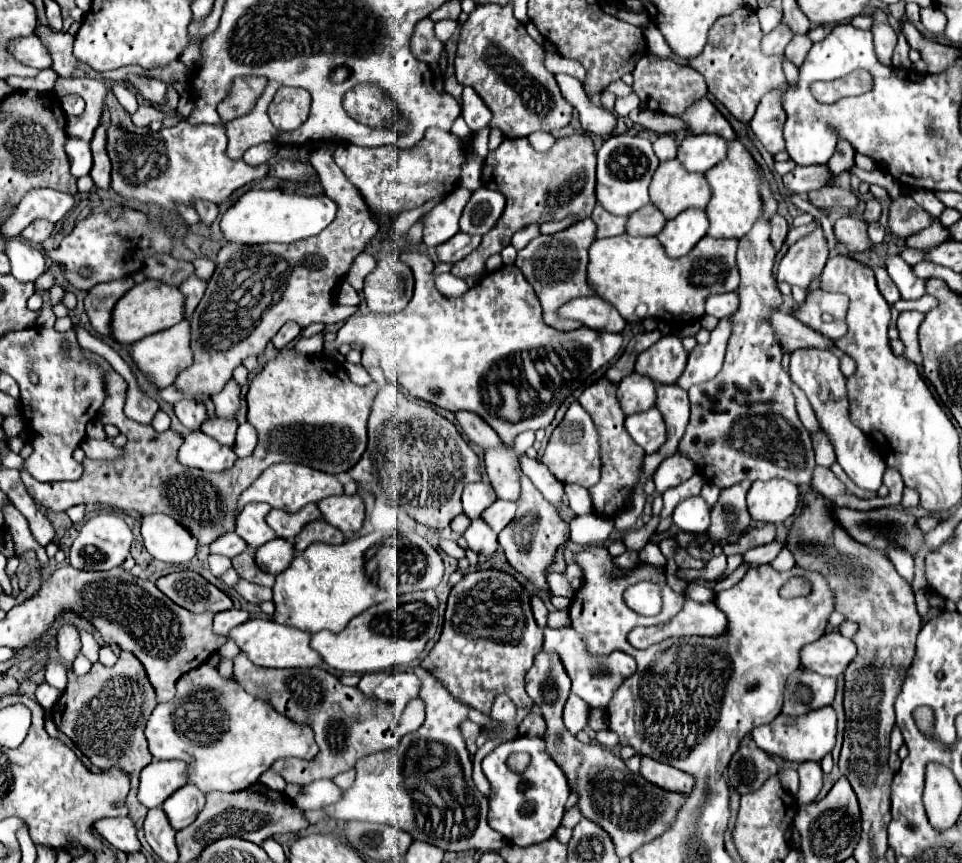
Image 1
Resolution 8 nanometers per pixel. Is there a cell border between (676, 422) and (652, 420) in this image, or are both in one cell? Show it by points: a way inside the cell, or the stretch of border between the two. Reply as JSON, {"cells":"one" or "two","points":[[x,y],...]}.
{"cells":"two","points":[[655,407],[657,407],[657,410],[659,410],[659,412],[661,412],[661,414],[663,415],[666,424],[666,442],[660,447],[658,454]]}

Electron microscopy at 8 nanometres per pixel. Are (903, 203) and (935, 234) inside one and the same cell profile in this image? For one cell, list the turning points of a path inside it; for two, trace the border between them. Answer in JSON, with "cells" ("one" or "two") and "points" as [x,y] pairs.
{"cells":"two","points":[[906,239],[909,236],[912,236],[913,234],[916,234],[917,232],[920,232],[921,230],[928,228],[934,222],[934,219]]}

